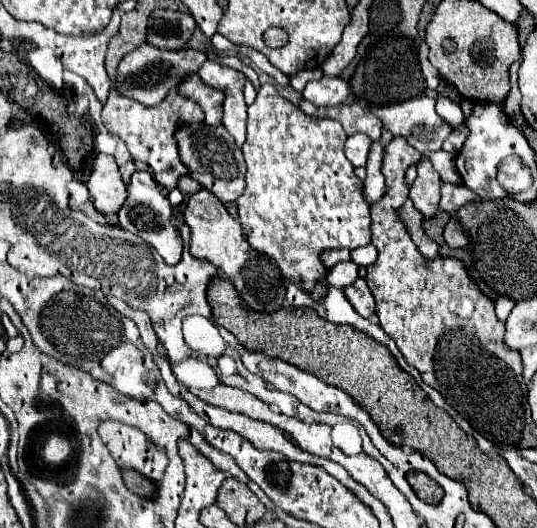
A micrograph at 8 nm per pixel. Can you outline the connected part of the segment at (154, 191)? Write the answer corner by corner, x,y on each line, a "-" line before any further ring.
135,172
131,176
131,180
127,182
127,198
125,204
119,208
117,218
119,218
119,226
139,238
143,238
145,242
149,242
155,250
159,250
161,258
167,264
177,264
181,260
181,238
175,230
175,226
169,222
171,216
171,204
167,200
167,196
159,190
159,186
155,184
153,176
149,172

